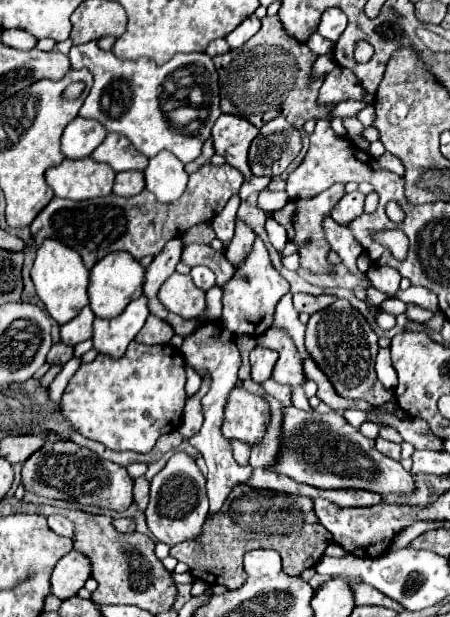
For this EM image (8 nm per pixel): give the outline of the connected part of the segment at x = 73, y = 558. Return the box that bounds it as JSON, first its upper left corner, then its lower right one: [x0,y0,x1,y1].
[52,550,90,600]

